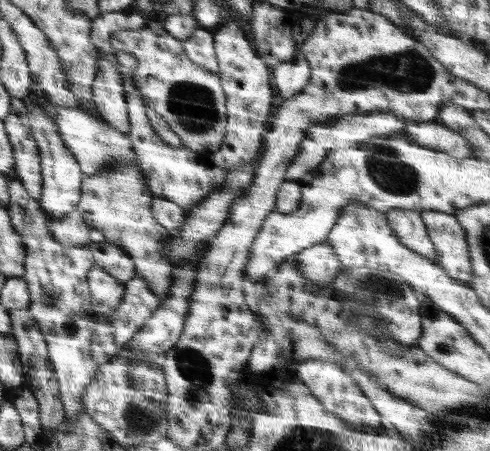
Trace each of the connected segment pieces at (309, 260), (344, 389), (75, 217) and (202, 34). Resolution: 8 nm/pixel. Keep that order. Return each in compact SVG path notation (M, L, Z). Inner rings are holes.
M322 242L296 254L298 272L310 285L329 285L342 273L343 264L328 242Z
M308 360L298 364L294 372L289 376L296 376L305 384L328 411L338 414L344 422L352 428L359 430L359 427L378 428L380 426L380 413L372 408L372 402L364 396L362 390L355 379L343 369L342 366L330 364L330 362L320 362L320 360ZM298 370L298 372L296 372Z
M76 210L66 215L62 220L58 220L58 222L47 219L47 225L50 227L54 238L65 248L90 246L90 238L88 238L90 228L86 226L84 216Z
M196 28L193 34L182 42L182 49L190 61L219 76L219 60L212 30Z

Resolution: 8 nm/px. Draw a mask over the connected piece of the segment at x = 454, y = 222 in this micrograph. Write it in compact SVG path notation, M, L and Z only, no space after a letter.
M424 210L420 216L435 246L436 262L452 279L469 285L473 266L464 227L455 215L436 210Z

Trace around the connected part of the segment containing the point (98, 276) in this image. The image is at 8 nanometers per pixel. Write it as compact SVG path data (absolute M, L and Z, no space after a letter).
M94 266L87 275L88 290L91 293L92 304L99 316L116 310L123 302L124 283L104 271L102 267Z

